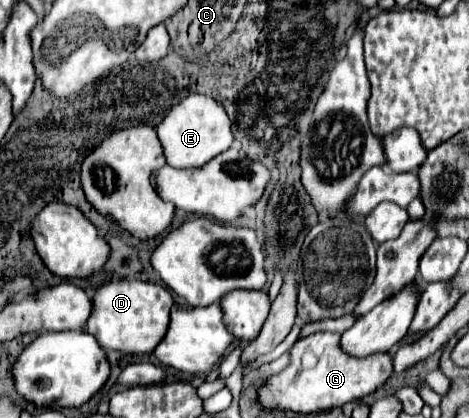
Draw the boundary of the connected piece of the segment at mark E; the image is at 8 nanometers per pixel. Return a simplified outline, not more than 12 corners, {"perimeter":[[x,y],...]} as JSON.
{"perimeter":[[187,95],[157,127],[171,167],[203,167],[233,143],[209,95]]}

